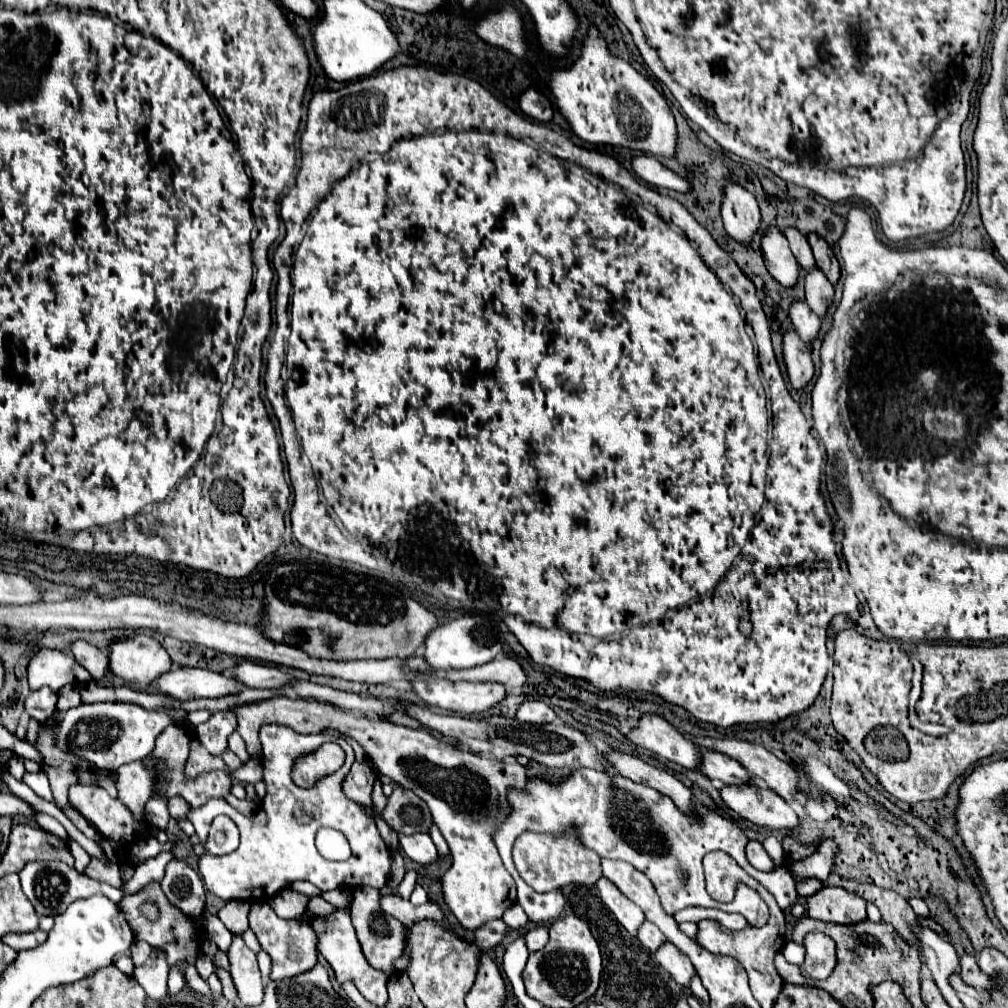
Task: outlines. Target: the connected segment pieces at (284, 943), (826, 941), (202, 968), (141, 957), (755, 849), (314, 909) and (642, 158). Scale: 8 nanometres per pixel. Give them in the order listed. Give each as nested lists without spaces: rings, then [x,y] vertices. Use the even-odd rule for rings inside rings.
[[[268,902],[252,904],[248,920],[250,920],[250,930],[256,934],[262,950],[266,950],[272,958],[272,974],[270,974],[272,980],[292,978],[292,976],[302,974],[302,972],[316,966],[318,936],[316,936],[316,932],[312,930],[312,926],[308,922],[284,920],[284,918],[276,916],[276,912],[270,908]]]
[[[810,932],[804,938],[804,948],[806,948],[806,960],[800,966],[802,976],[812,980],[826,980],[836,966],[834,940],[828,938],[826,934]]]
[[[200,956],[200,958],[198,958],[198,962],[196,962],[196,970],[198,970],[198,974],[206,980],[206,978],[214,972],[214,964],[210,962],[210,958],[208,958],[208,956]]]
[[[135,940],[132,942],[132,946],[130,946],[130,956],[132,956],[136,966],[142,966],[148,960],[150,952],[152,952],[150,945],[144,941]]]
[[[756,840],[748,842],[748,846],[746,846],[746,860],[756,870],[776,870],[778,868],[778,864],[774,864],[774,860],[768,856],[764,846],[760,842],[756,842]]]
[[[316,896],[310,898],[306,910],[312,912],[315,916],[323,917],[333,913],[337,908],[323,900],[321,897]]]
[[[638,154],[632,158],[632,172],[656,186],[656,188],[668,188],[668,190],[676,190],[676,192],[688,192],[690,184],[688,180],[680,178],[678,174],[674,174],[672,170],[668,170],[666,166],[662,166],[654,156],[646,156],[646,154]]]

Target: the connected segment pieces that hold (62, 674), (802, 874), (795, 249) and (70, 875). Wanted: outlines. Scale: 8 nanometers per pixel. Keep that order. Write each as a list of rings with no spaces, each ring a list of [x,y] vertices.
[[[40,650],[28,664],[28,682],[30,690],[40,690],[48,686],[52,692],[58,692],[66,684],[80,684],[90,680],[90,674],[64,652],[58,650]]]
[[[824,840],[820,844],[820,850],[804,860],[784,860],[784,868],[790,872],[790,876],[798,882],[798,880],[806,880],[806,878],[816,878],[820,882],[824,882],[830,876],[830,870],[834,866],[834,856],[836,856],[838,848],[832,840]]]
[[[788,228],[786,232],[784,232],[784,236],[788,238],[788,244],[790,244],[790,250],[792,250],[792,254],[796,256],[796,260],[798,260],[798,264],[802,266],[802,270],[806,270],[806,272],[810,272],[810,270],[814,270],[814,256],[812,256],[812,250],[810,250],[810,246],[808,246],[808,240],[806,240],[806,236],[802,236],[798,230],[794,230],[794,228]]]
[[[30,862],[20,872],[20,882],[22,882],[24,894],[34,904],[34,908],[40,916],[58,916],[72,902],[76,902],[80,898],[90,898],[94,894],[104,894],[106,898],[110,898],[116,904],[122,898],[122,892],[118,888],[114,888],[110,884],[104,884],[104,882],[98,882],[98,880],[92,880],[90,876],[78,874],[74,868],[66,866],[64,862]]]

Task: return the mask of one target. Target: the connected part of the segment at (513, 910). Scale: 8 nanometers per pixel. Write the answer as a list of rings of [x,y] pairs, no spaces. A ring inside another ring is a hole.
[[[518,904],[510,906],[510,908],[504,912],[502,920],[504,920],[504,924],[506,924],[510,930],[520,930],[520,928],[524,928],[524,926],[528,924],[528,918],[526,918],[524,910],[522,910]]]

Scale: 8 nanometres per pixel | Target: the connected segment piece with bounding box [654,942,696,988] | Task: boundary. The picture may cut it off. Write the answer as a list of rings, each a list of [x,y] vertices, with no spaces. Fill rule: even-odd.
[[[666,942],[666,946],[662,946],[662,950],[654,954],[654,958],[672,976],[672,980],[684,988],[688,988],[692,976],[696,976],[696,968],[692,966],[690,958],[680,952],[672,942]]]

